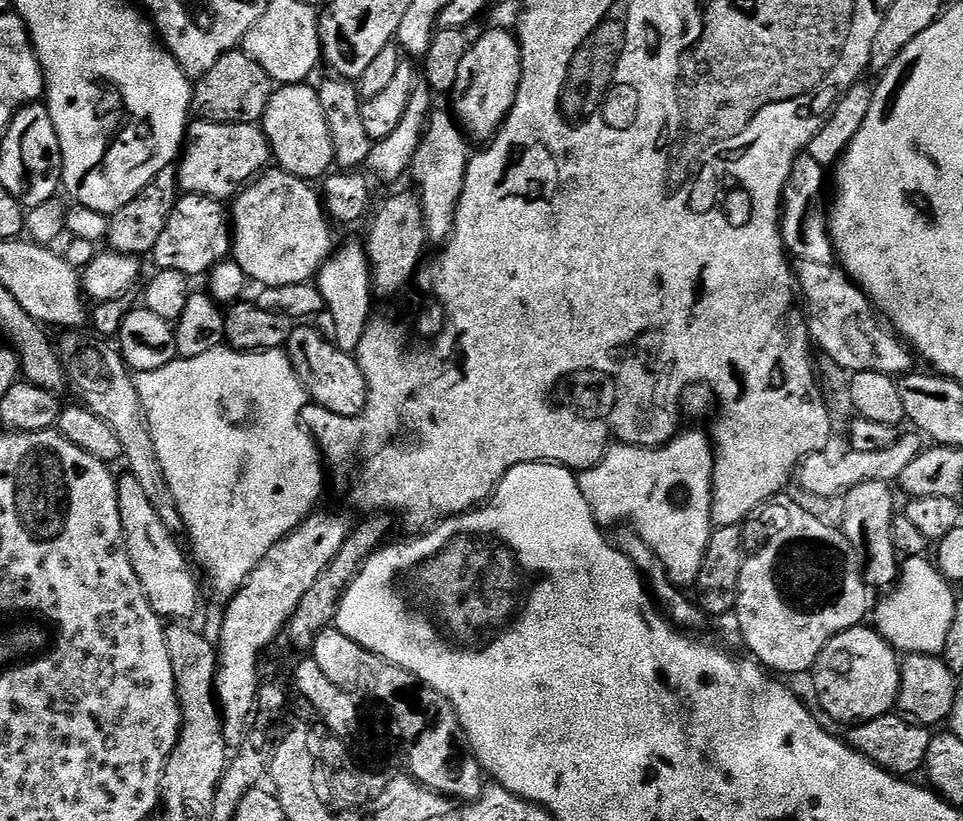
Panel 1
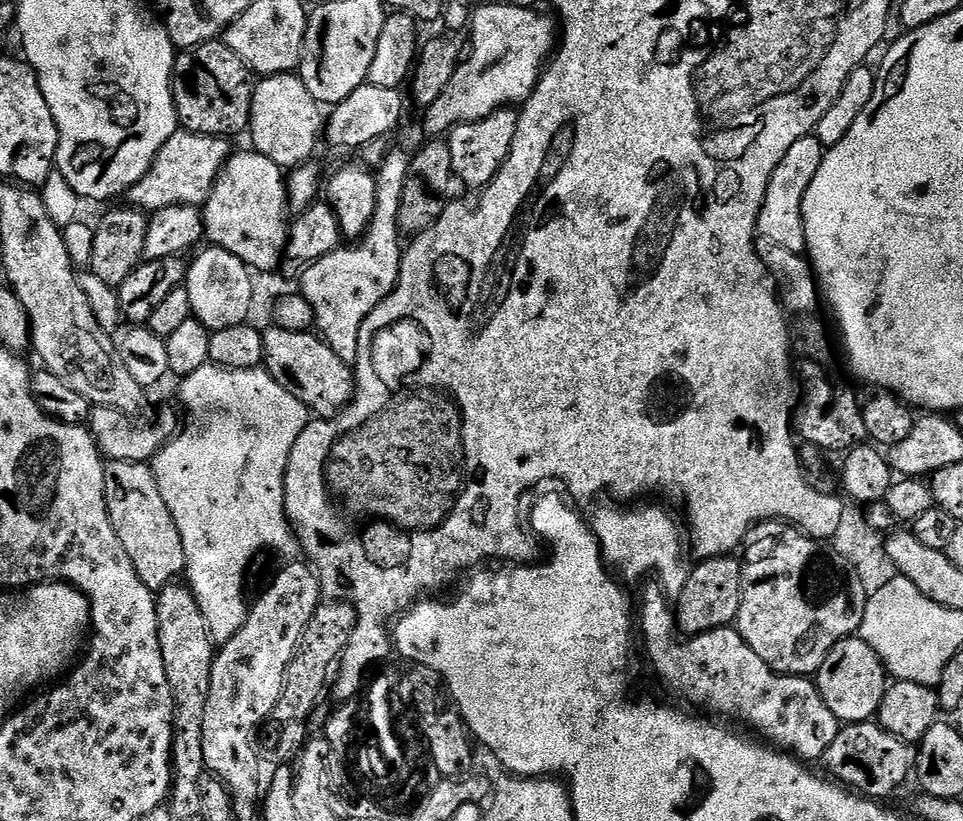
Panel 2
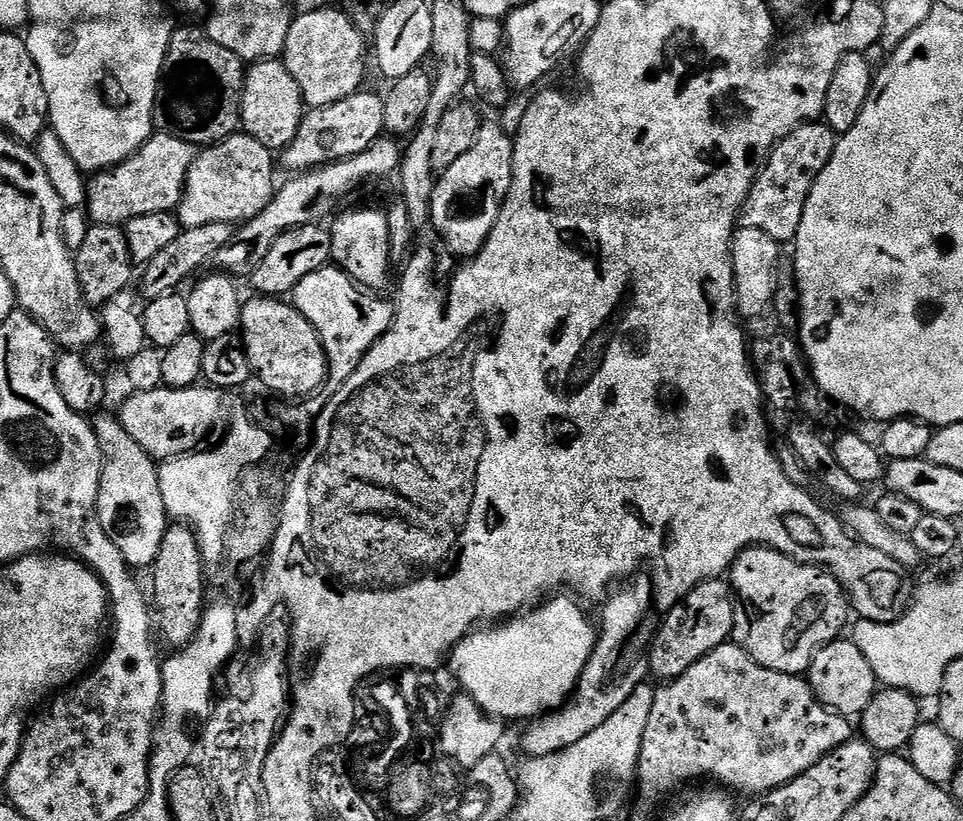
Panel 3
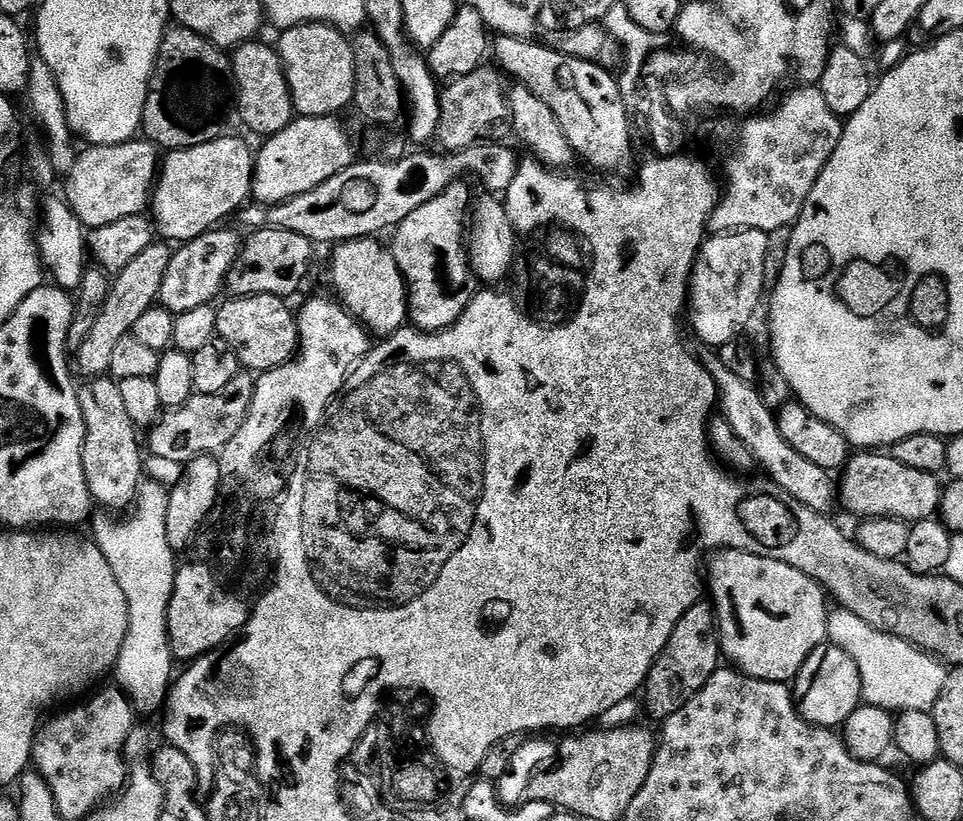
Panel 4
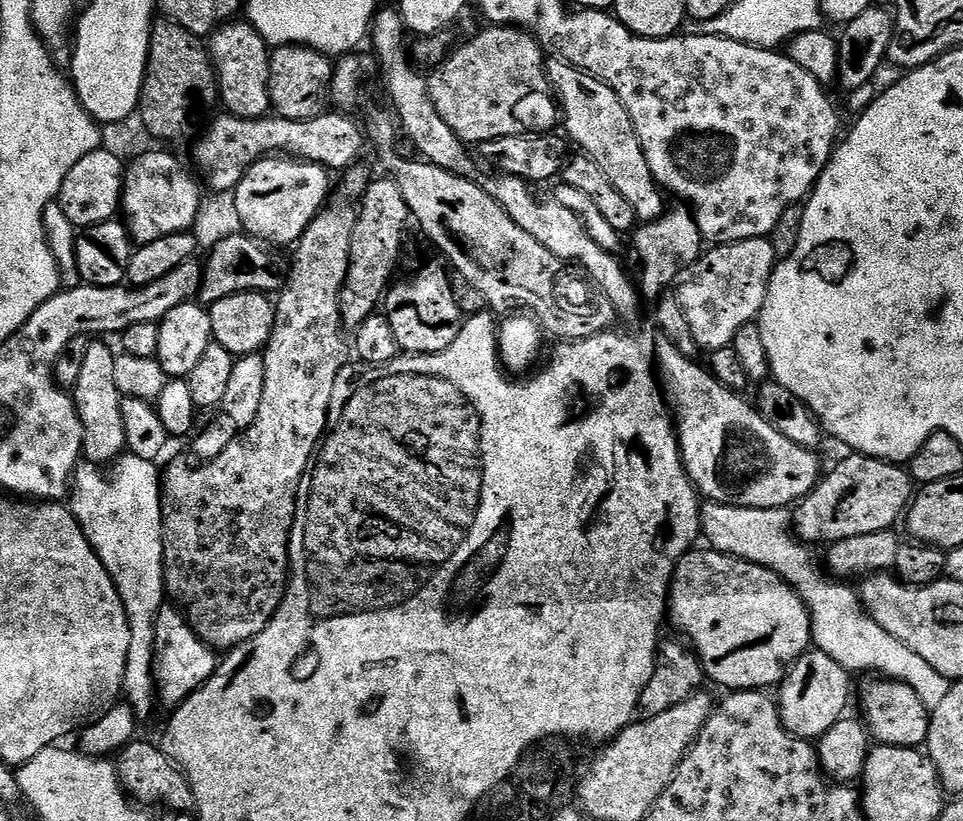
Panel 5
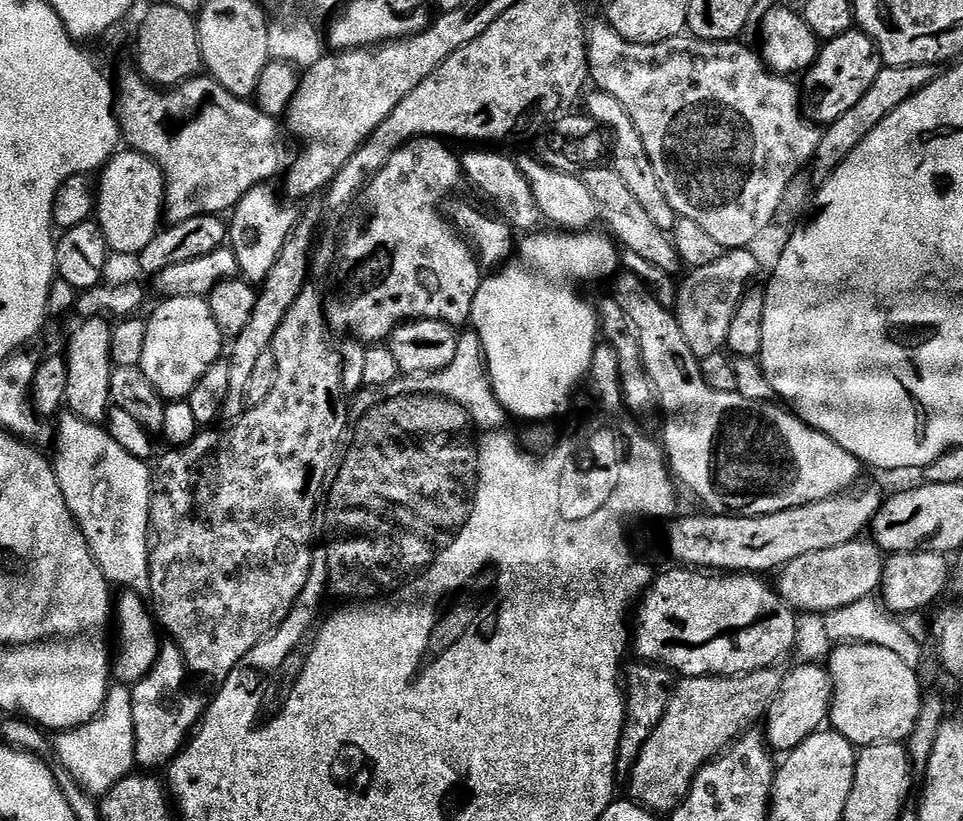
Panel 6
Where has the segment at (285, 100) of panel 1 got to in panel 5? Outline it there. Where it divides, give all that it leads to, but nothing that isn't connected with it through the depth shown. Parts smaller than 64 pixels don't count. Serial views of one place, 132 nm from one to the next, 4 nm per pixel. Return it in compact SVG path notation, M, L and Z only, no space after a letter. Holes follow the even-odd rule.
M247 22L221 24L210 37L210 55L220 79L220 99L223 107L238 118L259 120L269 115L270 46Z

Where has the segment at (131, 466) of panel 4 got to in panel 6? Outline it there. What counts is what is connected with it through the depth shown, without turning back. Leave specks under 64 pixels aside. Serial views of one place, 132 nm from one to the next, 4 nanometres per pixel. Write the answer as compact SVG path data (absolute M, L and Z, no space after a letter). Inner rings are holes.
M84 318L72 332L68 340L68 373L66 374L66 398L64 403L71 415L100 422L108 415L112 404L110 398L110 378L112 377L112 355L110 354L110 338L113 325L104 318Z

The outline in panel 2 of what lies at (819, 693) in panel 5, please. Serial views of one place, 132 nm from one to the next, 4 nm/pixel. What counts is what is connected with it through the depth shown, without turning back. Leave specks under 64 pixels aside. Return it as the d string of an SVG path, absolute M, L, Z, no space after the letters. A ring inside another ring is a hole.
M849 638L838 642L826 654L826 662L816 671L816 689L822 694L826 706L844 724L857 724L872 720L879 713L880 703L886 694L890 677L876 651L864 640Z

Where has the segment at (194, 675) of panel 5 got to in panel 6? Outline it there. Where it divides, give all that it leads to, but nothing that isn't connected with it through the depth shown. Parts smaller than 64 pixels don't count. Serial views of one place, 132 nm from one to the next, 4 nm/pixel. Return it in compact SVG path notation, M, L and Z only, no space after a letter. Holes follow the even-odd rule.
M164 642L161 643L156 665L143 680L131 685L136 763L141 769L167 769L173 758L184 749L193 735L206 704L196 696L188 696L188 680L190 681L190 673L184 665L178 646L171 642Z

